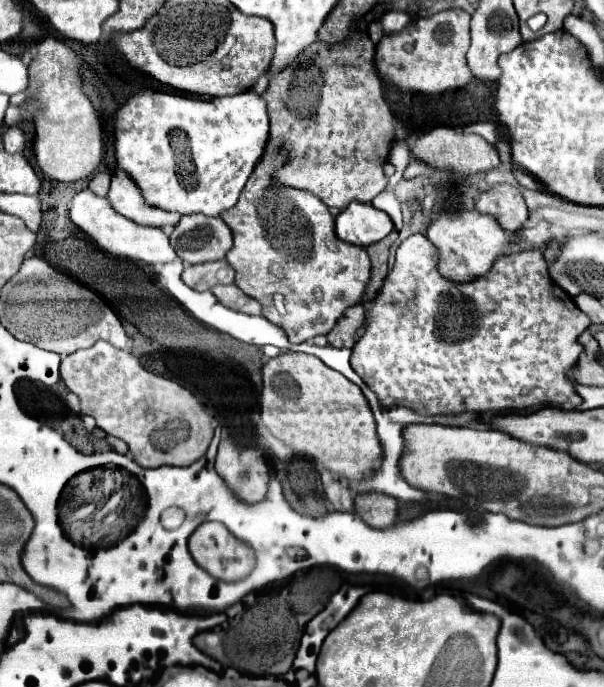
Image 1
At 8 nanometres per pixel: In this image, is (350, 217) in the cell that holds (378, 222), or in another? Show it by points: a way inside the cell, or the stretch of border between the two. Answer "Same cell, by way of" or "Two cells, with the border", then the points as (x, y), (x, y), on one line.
Same cell, by way of (359, 215)

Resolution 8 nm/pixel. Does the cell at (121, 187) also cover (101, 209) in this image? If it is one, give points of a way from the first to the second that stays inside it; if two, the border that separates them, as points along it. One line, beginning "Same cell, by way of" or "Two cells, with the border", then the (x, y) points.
Two cells, with the border (107, 197), (110, 205), (121, 216), (127, 217), (138, 225), (158, 227)

